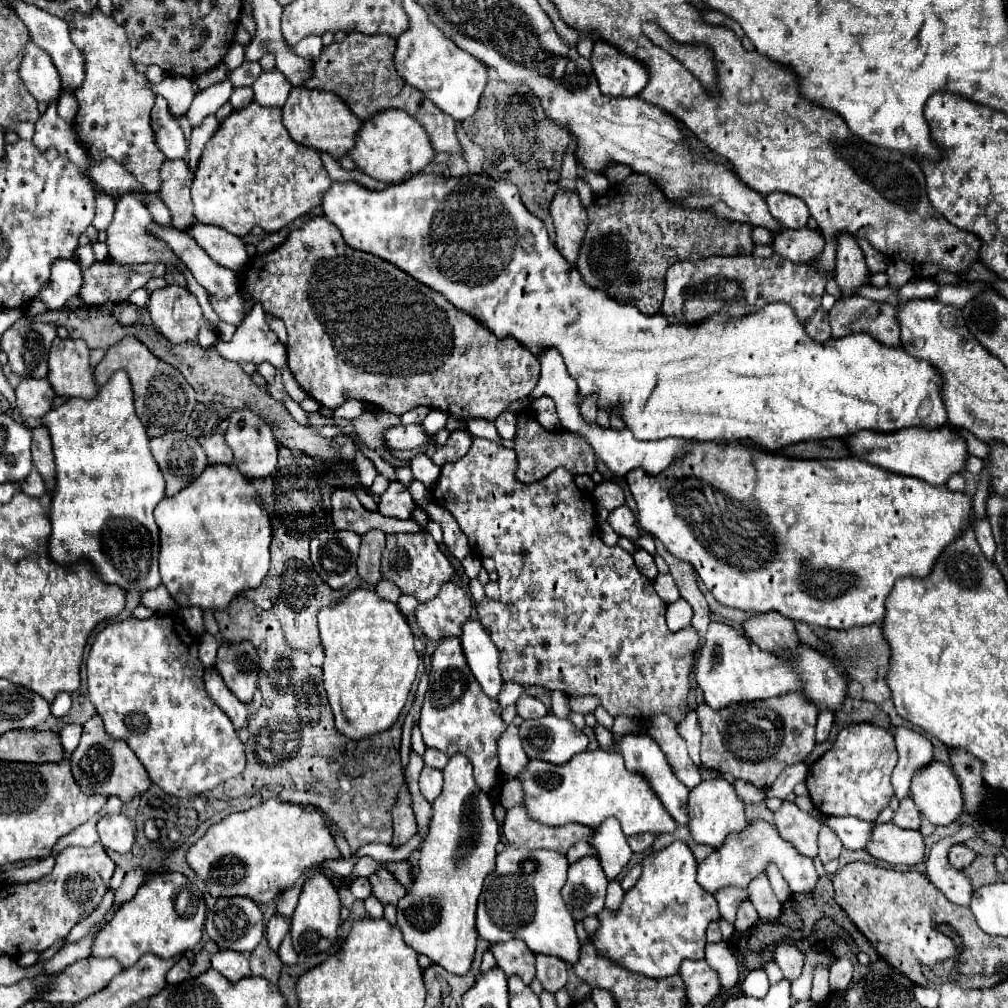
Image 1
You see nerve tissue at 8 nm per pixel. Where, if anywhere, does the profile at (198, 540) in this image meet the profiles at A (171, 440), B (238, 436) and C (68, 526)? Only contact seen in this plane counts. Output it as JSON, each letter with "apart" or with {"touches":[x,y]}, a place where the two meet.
{"A":{"touches":[189,483]},"B":{"touches":[241,472]},"C":{"touches":[158,539]}}

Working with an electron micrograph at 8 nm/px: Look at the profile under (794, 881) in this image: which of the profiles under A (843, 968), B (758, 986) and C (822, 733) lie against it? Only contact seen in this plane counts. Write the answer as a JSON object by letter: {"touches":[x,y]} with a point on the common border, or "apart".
{"A":"apart","B":"apart","C":"apart"}

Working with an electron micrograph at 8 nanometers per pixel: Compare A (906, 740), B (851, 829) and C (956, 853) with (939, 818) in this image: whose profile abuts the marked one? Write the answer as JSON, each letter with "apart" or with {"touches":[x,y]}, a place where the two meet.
{"A":{"touches":[916,774]},"B":"apart","C":"apart"}

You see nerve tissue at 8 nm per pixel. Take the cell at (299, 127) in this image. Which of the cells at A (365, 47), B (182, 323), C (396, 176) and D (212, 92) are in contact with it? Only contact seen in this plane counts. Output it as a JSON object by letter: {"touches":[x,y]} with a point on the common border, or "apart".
{"A":{"touches":[336,97]},"B":"apart","C":{"touches":[356,138]},"D":"apart"}

